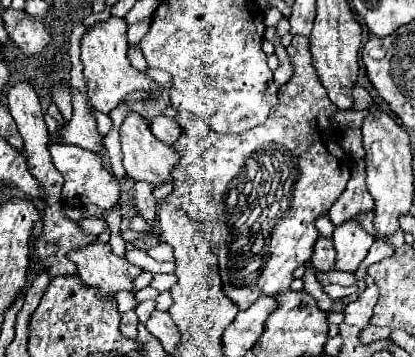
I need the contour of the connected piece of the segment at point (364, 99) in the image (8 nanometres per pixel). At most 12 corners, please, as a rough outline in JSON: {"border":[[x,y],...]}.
{"border":[[360,84],[352,86],[352,110],[364,110],[374,98]]}

